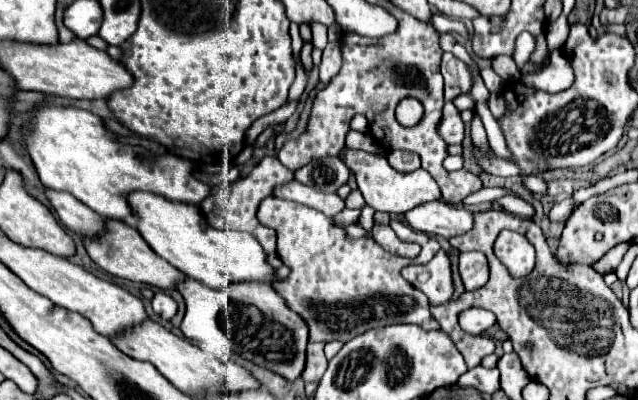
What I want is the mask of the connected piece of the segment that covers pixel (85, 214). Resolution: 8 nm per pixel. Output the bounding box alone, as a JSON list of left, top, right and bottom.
[43,188,105,238]

